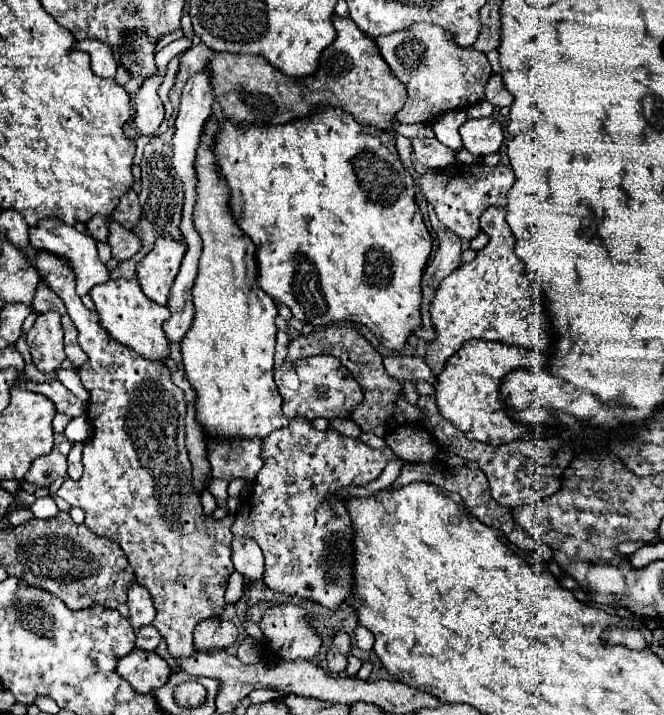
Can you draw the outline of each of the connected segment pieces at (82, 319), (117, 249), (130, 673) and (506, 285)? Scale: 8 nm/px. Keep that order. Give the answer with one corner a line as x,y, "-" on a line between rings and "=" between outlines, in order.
37,251
37,255
31,255
29,257
29,263
39,271
41,275
41,281
53,289
65,303
67,307
67,313
71,317
71,321
75,323
78,331
78,343
81,345
81,349
89,355
87,363
81,365
77,369
85,389
89,391
89,419
91,419
91,425
93,425
93,437
89,441
85,441
85,447
83,447
83,477
79,481
71,481
71,479
65,479
63,485
59,487
57,495
61,499
65,499
71,507
81,507
85,511
85,525
101,535
101,537
107,537
111,539
113,543
117,543
121,547
121,551
125,553
125,557
129,559
133,571
135,571
135,579
137,583
141,583
153,597
153,603
155,603
155,609
157,609
157,617
155,621
151,623
165,639
167,643
167,649
171,653
173,659
187,659
195,653
195,647
193,647
193,631
197,627
197,623
205,621
205,619
211,619
211,617
219,617
223,613
223,607
225,607
225,589
227,589
227,581
229,581
229,575
233,573
233,561
231,561
231,541
233,541
233,533
231,533
231,525
235,521
233,515
227,515
225,519
217,521
213,517
205,517
203,515
203,507
201,507
201,501
199,501
199,495
193,491
193,485
191,485
191,463
187,459
187,449
185,449
185,411
187,411
187,401
185,401
185,395
183,391
173,383
171,379
171,371
167,369
165,363
161,361
147,361
147,359
141,359
139,355
133,355
133,351
129,351
125,345
117,343
105,329
101,329
101,325
97,323
97,313
95,311
89,311
83,303
81,303
81,297
75,293
75,275
73,275
73,269
71,265
63,259
63,257
57,257
49,251
=
113,221
113,223
109,225
109,239
107,239
107,241
109,241
111,249
113,249
113,257
119,259
119,261
133,257
133,255
143,247
143,243
141,243
141,239
135,235
135,231
125,229
125,227
123,227
121,223
117,223
117,221
=
133,649
129,655
125,655
125,659
117,663
117,673
129,681
137,693
153,693
169,681
171,667
155,651
149,653
=
489,207
481,215
481,229
489,235
489,243
477,251
477,257
471,263
461,265
439,283
429,307
435,339
427,343
427,353
423,359
435,375
469,339
501,341
527,349
547,349
551,345
543,299
531,291
531,279
523,269
525,265
513,253
515,237
505,221
505,209

